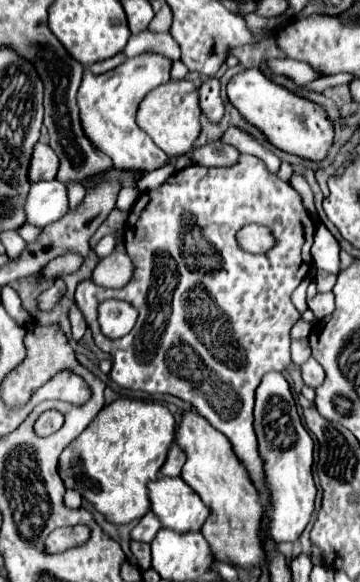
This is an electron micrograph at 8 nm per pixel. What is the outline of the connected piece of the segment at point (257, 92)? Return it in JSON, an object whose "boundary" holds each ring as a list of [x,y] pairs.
{"boundary":[[[251,67],[233,75],[227,83],[227,97],[231,105],[247,119],[247,123],[257,127],[271,145],[289,155],[297,155],[319,163],[327,157],[329,149],[333,147],[335,127],[327,111],[321,105],[305,97],[299,97],[287,87],[277,85],[275,81],[265,77],[259,67]]]}

